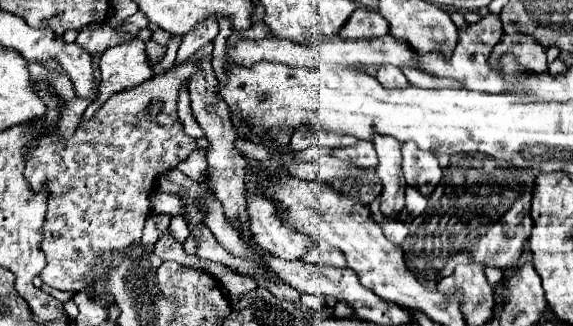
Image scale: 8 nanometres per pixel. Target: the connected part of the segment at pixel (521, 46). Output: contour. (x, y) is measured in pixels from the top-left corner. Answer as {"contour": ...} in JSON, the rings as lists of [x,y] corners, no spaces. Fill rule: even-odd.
{"contour":[[[504,33],[500,45],[496,45],[492,53],[492,65],[502,57],[502,53],[514,53],[524,69],[530,73],[548,71],[546,65],[546,49],[528,33]]]}

